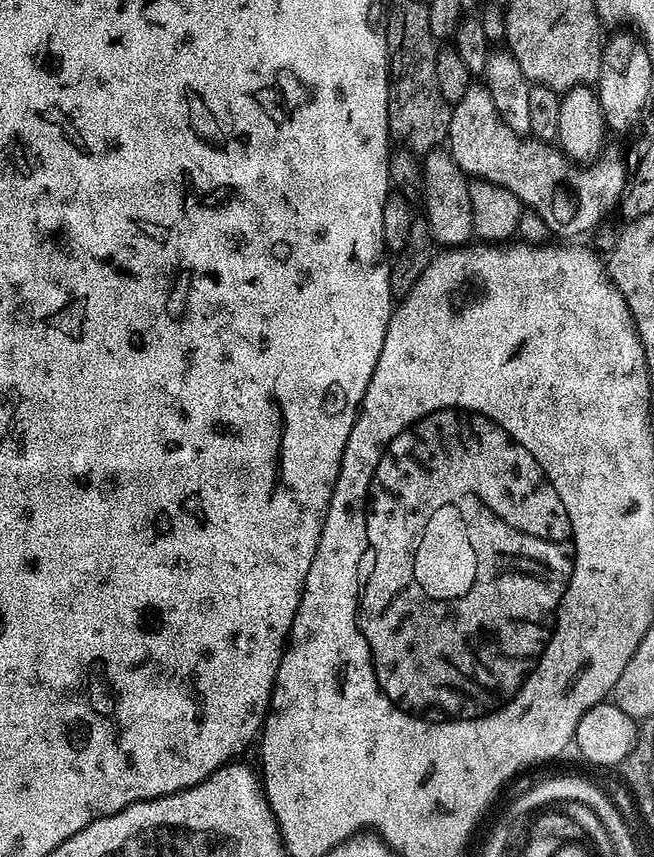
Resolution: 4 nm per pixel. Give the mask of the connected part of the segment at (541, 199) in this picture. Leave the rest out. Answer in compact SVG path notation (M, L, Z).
M473 82L466 90L466 94L462 94L462 98L452 104L446 148L452 153L454 162L458 162L465 176L506 186L510 194L520 199L523 207L533 208L541 216L542 221L549 227L551 235L556 238L584 236L591 228L598 227L611 212L617 211L626 187L626 168L624 172L624 164L616 156L604 154L595 162L577 166L559 150L548 152L547 143L514 134L514 130L510 130L510 126L506 126L506 122L500 120L498 110L494 110L494 102L490 98L488 89L480 82Z

